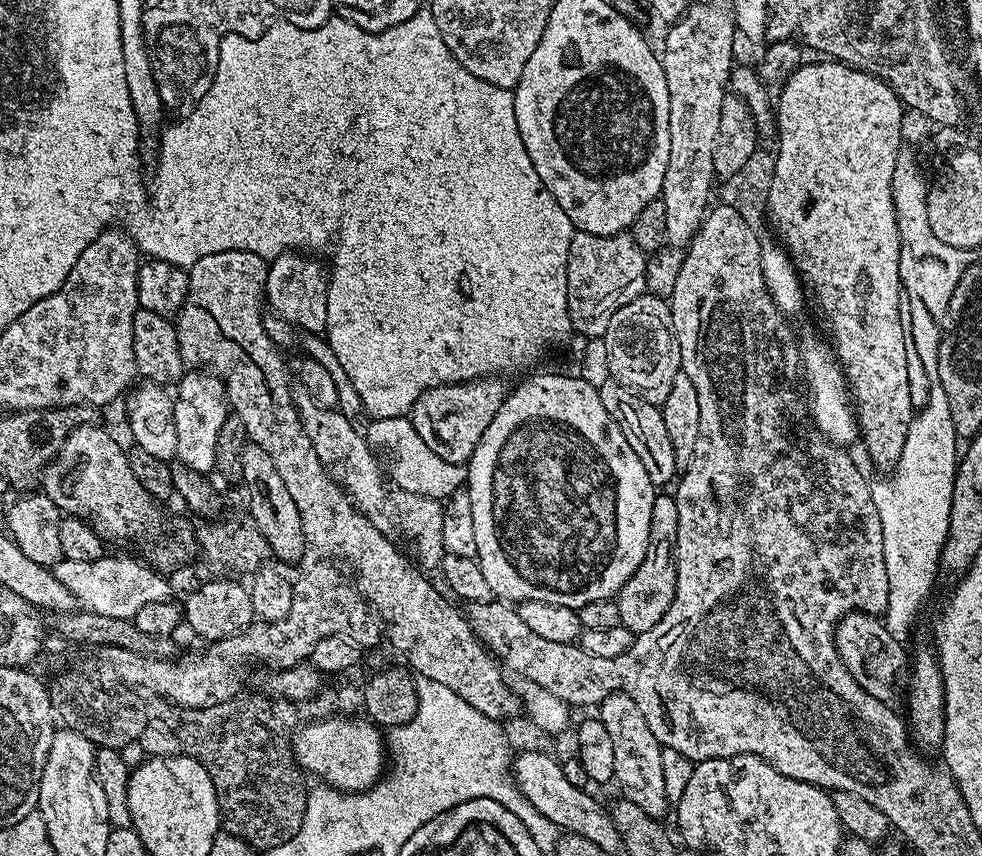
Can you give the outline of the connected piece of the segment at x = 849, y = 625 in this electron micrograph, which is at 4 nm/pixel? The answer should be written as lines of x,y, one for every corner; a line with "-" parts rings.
848,612
836,624
836,649
846,666
846,670
850,670
854,682
858,682
858,686
862,686
862,690
866,690
866,694
885,702
895,701
896,679
903,672
905,675
906,672
904,648
899,643
903,644
896,633
888,629
888,625
884,623
883,619
880,616
872,616
869,612

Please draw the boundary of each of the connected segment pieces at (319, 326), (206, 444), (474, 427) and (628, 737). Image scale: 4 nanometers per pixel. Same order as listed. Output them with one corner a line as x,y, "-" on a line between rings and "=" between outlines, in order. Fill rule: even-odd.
289,250
269,263
263,293
266,297
267,307
285,319
296,330
323,333
328,327
326,322
328,272
319,262
321,263
319,259
313,258
303,251
=
188,370
177,383
178,392
174,394
174,416
176,426
177,450
175,457
177,461
195,472
201,474
211,473
215,469
216,450
215,443
224,420
230,415
227,406
227,396
222,379
216,377
206,370
=
481,378
466,384
443,384
426,390
414,402
410,413
415,439
422,443
446,462
467,465
471,460
486,426
494,422
494,414
502,406
506,395
503,379
=
612,692
598,705
598,718
614,746
614,779
624,787
623,799
634,802
634,806
642,806
646,814
663,817
667,808
669,811
670,801
662,775
662,746
658,738
654,738
646,718
642,718
638,702
624,692

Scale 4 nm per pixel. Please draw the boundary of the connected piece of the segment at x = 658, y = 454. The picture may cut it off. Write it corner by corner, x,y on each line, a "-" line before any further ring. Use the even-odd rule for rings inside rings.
611,378
599,389
602,406
606,406
610,418
618,422
618,426
634,446
634,454
638,454
642,466
646,466
646,474
650,474
650,482
657,486
668,483
671,485
677,479
678,465
674,446
670,442
670,433
666,431
666,422
662,418
660,408
646,402
637,392
632,392
627,386

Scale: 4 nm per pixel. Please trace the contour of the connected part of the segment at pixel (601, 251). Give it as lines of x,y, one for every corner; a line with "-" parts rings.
585,232
573,235
566,266
568,309
573,329
584,338
603,337
610,318
614,318
626,302
645,295
647,282
646,254
632,241
631,235
599,236

